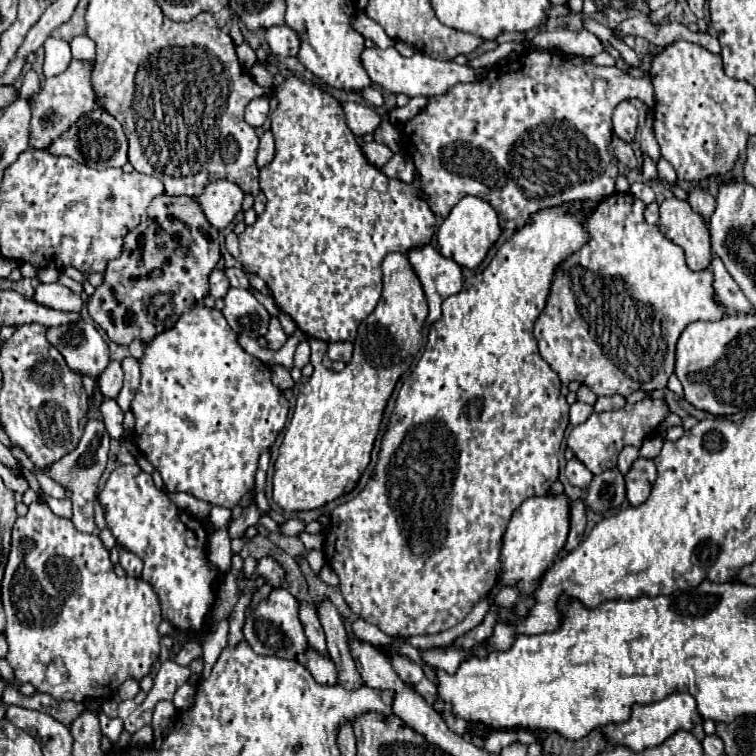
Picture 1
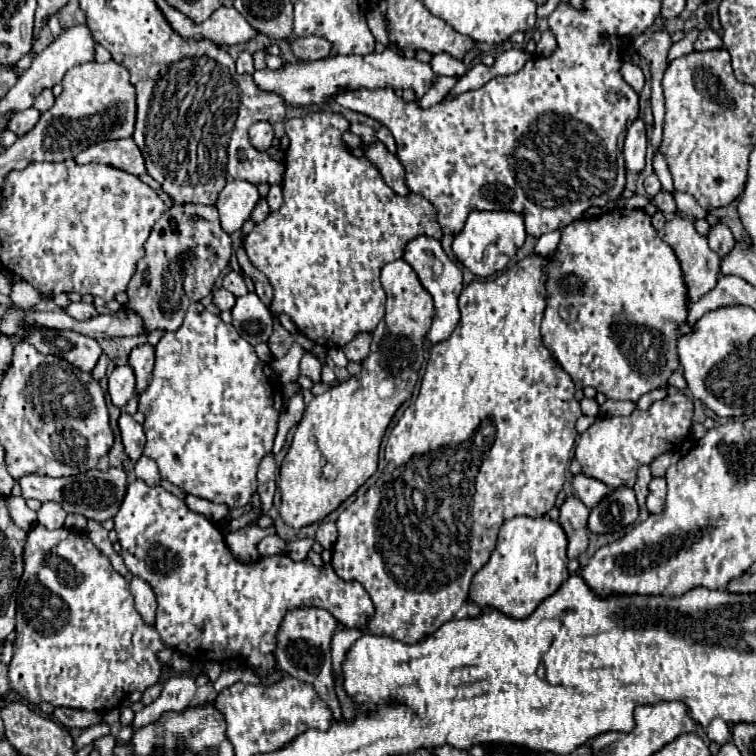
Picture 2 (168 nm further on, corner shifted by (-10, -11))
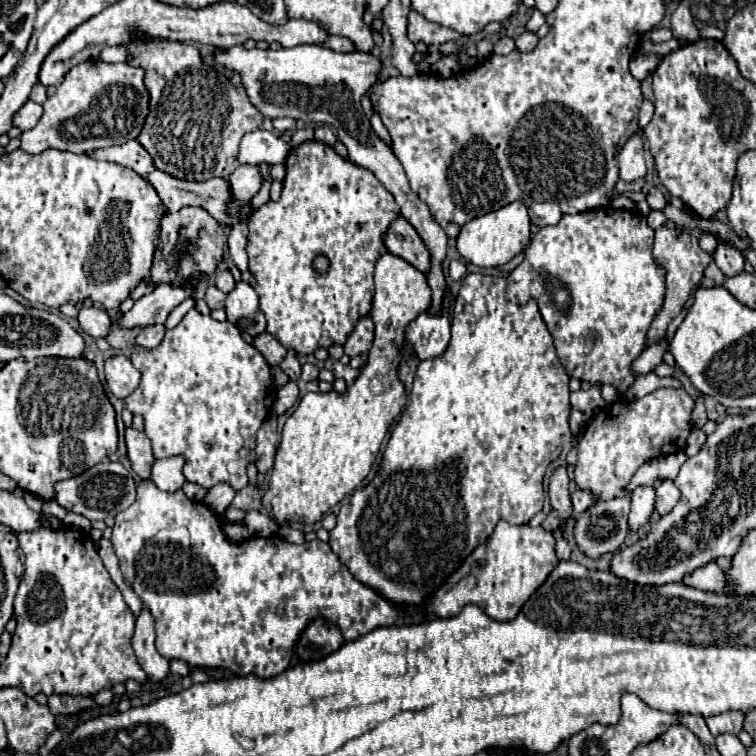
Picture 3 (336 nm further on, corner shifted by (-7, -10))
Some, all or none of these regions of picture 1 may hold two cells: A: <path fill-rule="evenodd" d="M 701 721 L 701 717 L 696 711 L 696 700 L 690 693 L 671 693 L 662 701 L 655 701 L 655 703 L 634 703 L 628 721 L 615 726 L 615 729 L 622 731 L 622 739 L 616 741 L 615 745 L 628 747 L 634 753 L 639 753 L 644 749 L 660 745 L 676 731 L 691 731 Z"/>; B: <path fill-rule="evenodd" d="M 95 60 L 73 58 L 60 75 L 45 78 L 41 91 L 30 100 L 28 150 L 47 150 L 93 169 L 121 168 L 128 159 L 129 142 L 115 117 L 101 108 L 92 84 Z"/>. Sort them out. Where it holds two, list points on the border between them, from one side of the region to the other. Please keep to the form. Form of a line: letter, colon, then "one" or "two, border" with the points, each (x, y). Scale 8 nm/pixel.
A: one
B: two, border (100, 108), (84, 114), (68, 130), (62, 133), (47, 150)

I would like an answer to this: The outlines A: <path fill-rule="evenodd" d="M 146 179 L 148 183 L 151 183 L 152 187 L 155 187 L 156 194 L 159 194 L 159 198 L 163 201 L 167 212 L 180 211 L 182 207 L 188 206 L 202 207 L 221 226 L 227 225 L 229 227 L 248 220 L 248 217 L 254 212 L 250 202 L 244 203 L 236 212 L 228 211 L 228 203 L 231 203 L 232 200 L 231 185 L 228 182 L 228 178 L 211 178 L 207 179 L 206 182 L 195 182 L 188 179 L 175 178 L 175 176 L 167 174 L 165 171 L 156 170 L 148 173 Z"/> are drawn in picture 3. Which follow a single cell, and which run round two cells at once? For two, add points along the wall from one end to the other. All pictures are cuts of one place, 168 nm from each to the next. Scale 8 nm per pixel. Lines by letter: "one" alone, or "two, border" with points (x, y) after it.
A: one

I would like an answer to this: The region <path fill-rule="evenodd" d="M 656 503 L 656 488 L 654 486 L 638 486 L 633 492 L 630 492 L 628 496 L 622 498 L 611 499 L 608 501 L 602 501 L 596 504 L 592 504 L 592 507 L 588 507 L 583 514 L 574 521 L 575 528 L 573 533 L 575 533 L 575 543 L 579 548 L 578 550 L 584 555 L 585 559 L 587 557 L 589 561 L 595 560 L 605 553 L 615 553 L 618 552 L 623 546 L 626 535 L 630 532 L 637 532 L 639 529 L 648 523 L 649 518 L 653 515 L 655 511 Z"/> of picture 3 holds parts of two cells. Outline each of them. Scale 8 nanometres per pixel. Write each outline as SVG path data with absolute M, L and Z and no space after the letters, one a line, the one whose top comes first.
M638 486L629 493L629 496L628 527L632 532L637 532L648 523L655 511L656 488L654 486Z
M630 496L611 499L592 504L583 514L574 521L575 543L578 550L587 557L589 561L595 560L605 553L618 552L623 546L626 535L630 532L628 527L628 516L630 512Z

